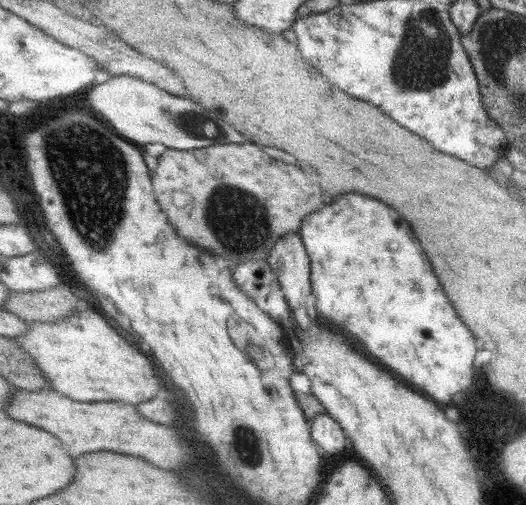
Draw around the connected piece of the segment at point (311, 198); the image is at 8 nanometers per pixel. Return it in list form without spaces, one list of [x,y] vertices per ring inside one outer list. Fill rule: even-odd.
[[[247,141],[244,143],[225,143],[213,145],[210,147],[203,147],[197,150],[178,150],[169,148],[161,157],[158,164],[158,173],[155,174],[156,179],[156,195],[159,199],[159,203],[162,204],[164,211],[170,217],[170,223],[174,225],[176,231],[186,237],[190,243],[197,245],[202,249],[207,249],[210,253],[230,260],[234,266],[242,263],[248,263],[256,259],[269,259],[272,252],[275,250],[276,244],[281,240],[295,233],[295,231],[301,231],[305,219],[320,211],[322,207],[325,207],[324,203],[324,186],[318,180],[316,180],[311,174],[309,174],[301,165],[290,165],[285,161],[274,159],[260,144],[256,142]]]

